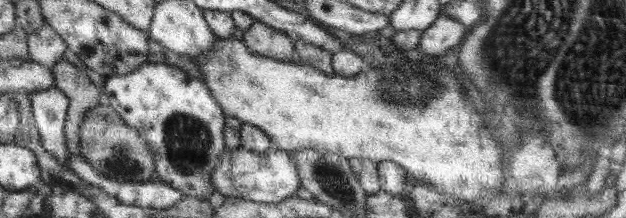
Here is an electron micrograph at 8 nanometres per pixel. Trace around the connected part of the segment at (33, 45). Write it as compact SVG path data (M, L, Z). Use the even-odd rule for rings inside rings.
M44 21L42 26L29 35L29 47L32 61L53 68L60 60L65 59L69 45L48 21Z

